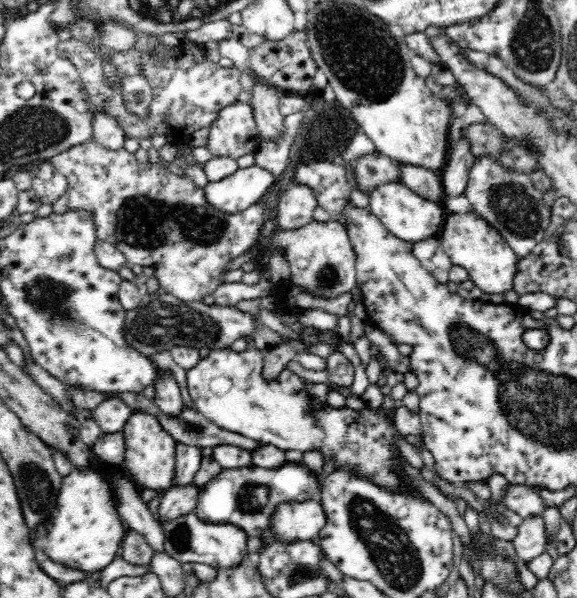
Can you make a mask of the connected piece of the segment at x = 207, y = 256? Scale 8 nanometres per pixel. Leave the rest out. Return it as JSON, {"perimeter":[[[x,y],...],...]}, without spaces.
{"perimeter":[[[91,140],[90,142],[82,143],[78,146],[73,146],[55,155],[55,157],[49,158],[47,161],[53,164],[53,167],[66,177],[68,182],[68,189],[62,197],[52,204],[54,213],[63,214],[68,210],[85,210],[93,216],[93,224],[95,224],[95,231],[97,231],[98,240],[111,243],[116,249],[119,249],[123,256],[125,256],[128,265],[142,265],[143,267],[154,267],[155,276],[160,282],[160,287],[165,289],[165,293],[174,295],[181,301],[199,301],[201,302],[205,295],[211,295],[219,285],[225,283],[223,275],[227,273],[227,267],[229,267],[229,261],[231,259],[239,258],[241,255],[249,253],[250,249],[258,242],[260,231],[263,229],[265,223],[265,207],[259,203],[251,205],[244,211],[227,214],[223,211],[213,208],[207,199],[205,198],[204,189],[201,189],[191,181],[187,176],[175,175],[171,173],[168,168],[161,164],[155,164],[150,162],[140,163],[134,153],[127,151],[124,147],[120,147],[116,150],[109,150],[99,146],[97,142]]]}

